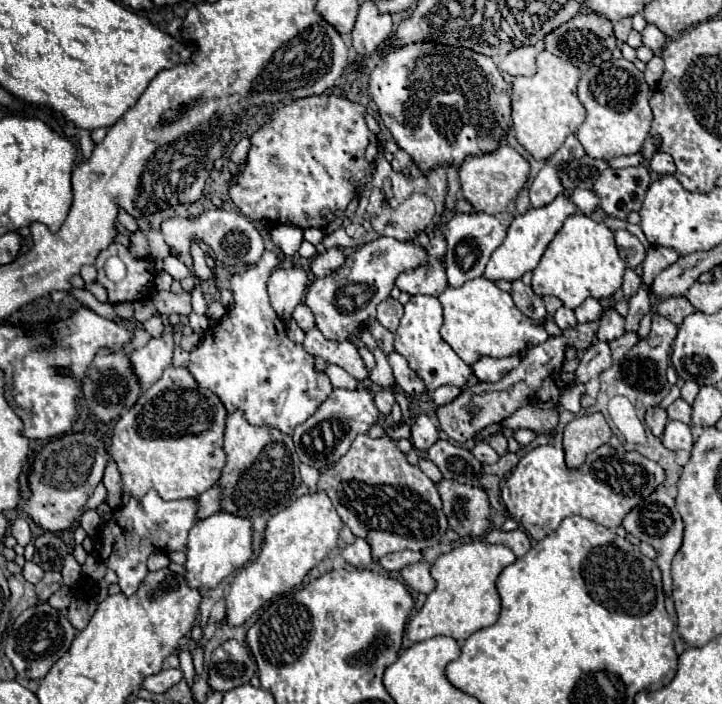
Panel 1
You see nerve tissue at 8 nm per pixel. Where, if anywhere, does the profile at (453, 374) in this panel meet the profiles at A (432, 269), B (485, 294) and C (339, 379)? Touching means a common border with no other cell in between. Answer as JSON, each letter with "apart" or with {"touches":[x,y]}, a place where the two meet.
{"A":{"touches":[425,294]},"B":{"touches":[445,340]},"C":"apart"}

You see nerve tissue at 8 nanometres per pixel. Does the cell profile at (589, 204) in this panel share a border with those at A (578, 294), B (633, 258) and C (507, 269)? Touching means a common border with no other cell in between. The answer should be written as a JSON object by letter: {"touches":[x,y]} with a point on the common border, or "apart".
{"A":{"touches":[586,215]},"B":"apart","C":{"touches":[572,202]}}

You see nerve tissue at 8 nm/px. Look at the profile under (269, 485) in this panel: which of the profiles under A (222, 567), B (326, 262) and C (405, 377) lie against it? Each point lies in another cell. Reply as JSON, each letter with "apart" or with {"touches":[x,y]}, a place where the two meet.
{"A":{"touches":[234,515]},"B":"apart","C":"apart"}

